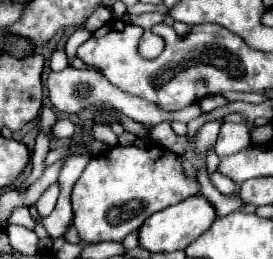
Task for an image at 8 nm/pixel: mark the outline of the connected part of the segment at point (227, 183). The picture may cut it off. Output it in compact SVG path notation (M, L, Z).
M211 173L211 181L215 183L215 187L217 187L223 195L233 195L233 193L237 193L237 185L235 185L229 177L223 177L221 173Z

